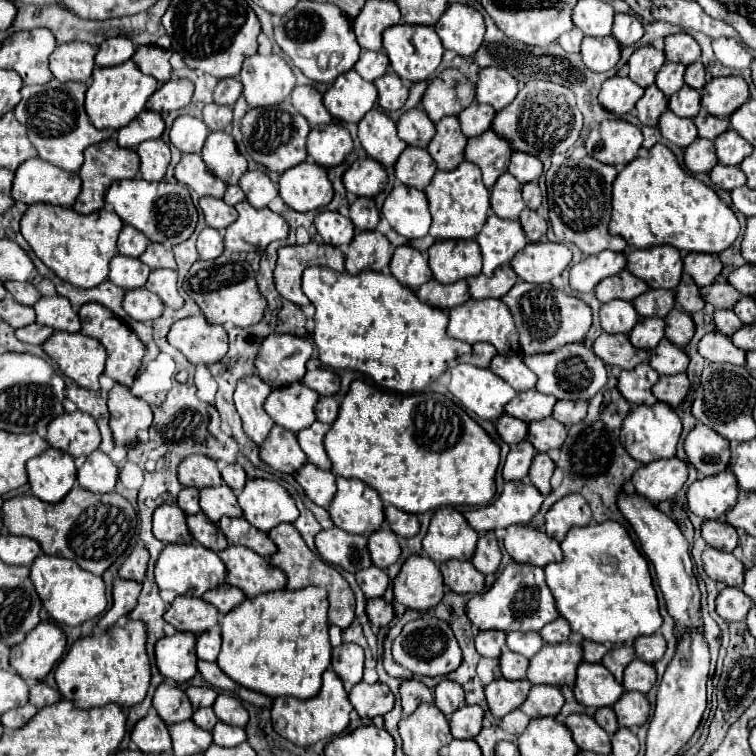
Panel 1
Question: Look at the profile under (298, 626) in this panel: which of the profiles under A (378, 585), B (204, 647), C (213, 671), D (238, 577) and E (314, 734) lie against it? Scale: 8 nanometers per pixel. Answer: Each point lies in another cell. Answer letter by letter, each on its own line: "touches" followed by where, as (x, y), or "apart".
A: apart
B: touches (220, 644)
C: touches (227, 675)
D: touches (264, 592)
E: touches (298, 697)

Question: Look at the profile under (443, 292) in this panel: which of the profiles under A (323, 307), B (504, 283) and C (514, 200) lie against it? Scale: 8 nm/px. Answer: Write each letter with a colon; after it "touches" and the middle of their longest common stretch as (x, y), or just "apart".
A: touches (429, 304)
B: touches (468, 288)
C: apart

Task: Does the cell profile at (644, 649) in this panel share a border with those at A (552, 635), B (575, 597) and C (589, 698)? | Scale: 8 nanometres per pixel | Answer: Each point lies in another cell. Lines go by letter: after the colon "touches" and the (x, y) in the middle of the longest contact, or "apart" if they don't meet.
A: apart
B: touches (645, 634)
C: apart

